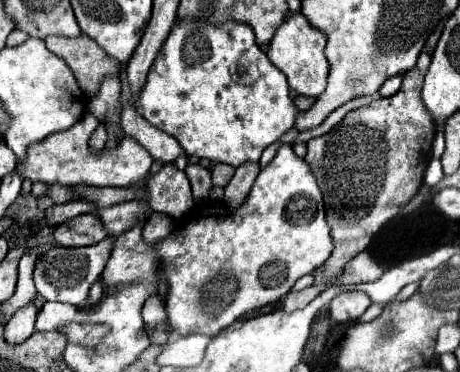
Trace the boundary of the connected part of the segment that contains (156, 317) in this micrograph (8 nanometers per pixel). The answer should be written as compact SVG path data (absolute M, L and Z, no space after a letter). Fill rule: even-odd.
M152 293L146 301L144 301L144 307L142 307L142 317L144 317L144 323L154 327L158 323L164 323L166 321L166 309L164 309L164 297L160 297L158 293Z

